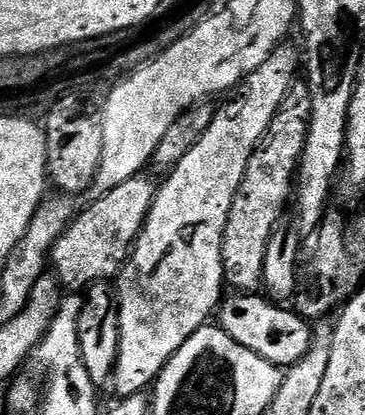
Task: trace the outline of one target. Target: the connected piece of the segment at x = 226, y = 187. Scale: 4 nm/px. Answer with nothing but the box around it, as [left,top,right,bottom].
[113,43,301,398]

